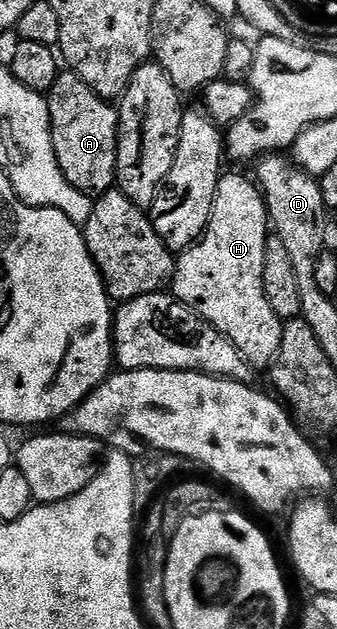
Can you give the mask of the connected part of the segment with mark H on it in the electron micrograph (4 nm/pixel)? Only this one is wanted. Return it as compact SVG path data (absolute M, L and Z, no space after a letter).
M225 171L221 175L218 190L214 194L214 206L208 228L191 248L179 253L170 292L197 316L201 316L208 324L228 336L253 369L260 370L267 369L276 359L284 326L274 314L274 310L270 310L270 302L266 302L264 289L264 259L270 235L268 205L264 202L264 193L249 177L248 180L240 172Z

